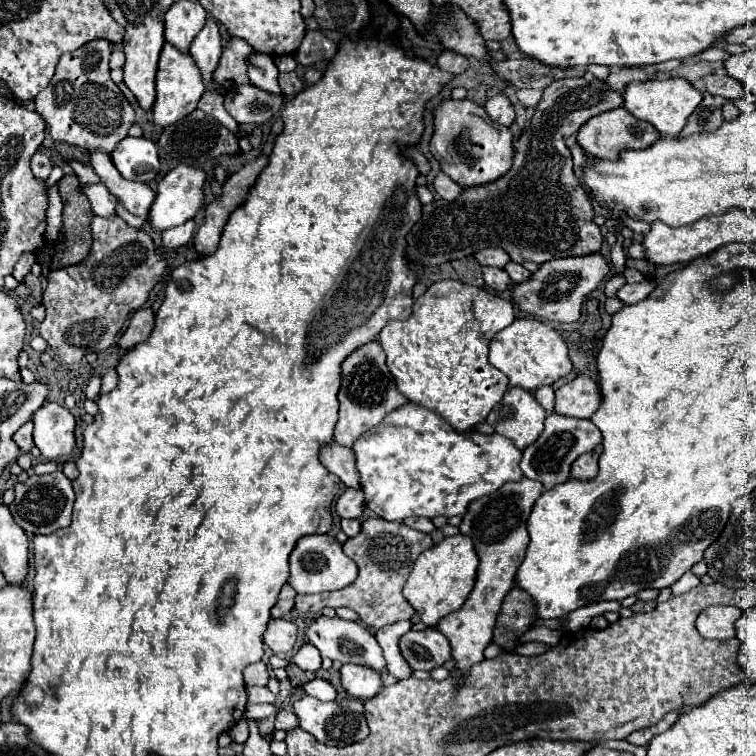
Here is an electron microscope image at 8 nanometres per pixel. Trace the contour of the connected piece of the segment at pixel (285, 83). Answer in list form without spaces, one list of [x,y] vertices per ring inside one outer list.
[[[292,71],[292,73],[280,73],[278,85],[286,97],[294,97],[304,89],[304,81]]]

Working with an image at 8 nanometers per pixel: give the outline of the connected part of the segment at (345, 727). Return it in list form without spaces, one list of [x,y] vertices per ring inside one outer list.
[[[302,695],[294,703],[298,727],[330,747],[346,747],[368,735],[366,717],[344,709],[336,701],[322,703],[312,695]]]

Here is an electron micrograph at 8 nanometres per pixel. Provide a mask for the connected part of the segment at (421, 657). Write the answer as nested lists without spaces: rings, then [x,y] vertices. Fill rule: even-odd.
[[[408,631],[400,639],[400,651],[412,669],[432,671],[450,659],[450,641],[434,631]]]

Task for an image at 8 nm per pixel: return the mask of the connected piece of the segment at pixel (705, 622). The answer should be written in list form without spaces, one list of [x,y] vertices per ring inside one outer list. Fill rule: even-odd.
[[[714,605],[706,607],[698,619],[698,633],[706,639],[732,639],[736,637],[736,619],[740,619],[742,611],[732,605]]]

